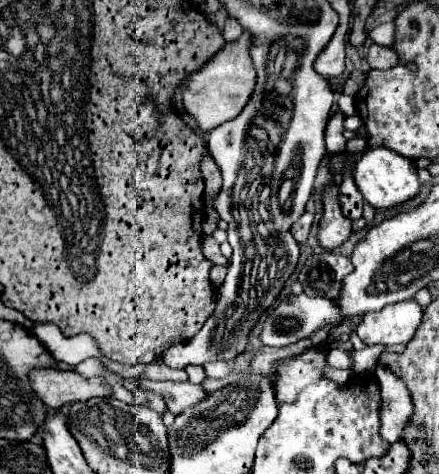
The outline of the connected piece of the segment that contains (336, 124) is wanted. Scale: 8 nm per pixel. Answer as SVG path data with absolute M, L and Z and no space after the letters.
M337 111L337 113L333 115L333 119L329 121L329 125L327 125L325 141L327 141L327 149L329 149L331 155L341 153L341 151L345 149L347 139L343 137L343 119L345 119L345 115L343 115L341 111Z

